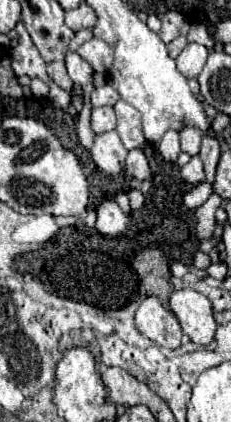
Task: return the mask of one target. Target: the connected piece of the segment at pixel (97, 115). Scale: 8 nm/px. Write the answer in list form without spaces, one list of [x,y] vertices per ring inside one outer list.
[[[94,107],[92,109],[92,131],[104,133],[116,127],[116,115],[112,107]]]

